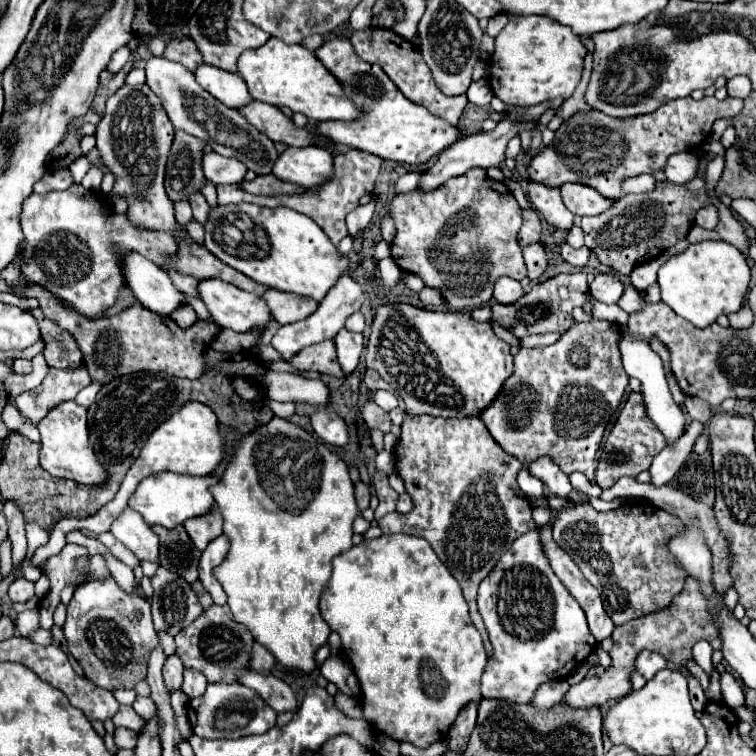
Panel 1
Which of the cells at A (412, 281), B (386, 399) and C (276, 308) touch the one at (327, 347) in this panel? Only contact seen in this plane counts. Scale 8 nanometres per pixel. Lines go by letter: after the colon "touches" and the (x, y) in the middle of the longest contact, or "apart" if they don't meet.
A: apart
B: apart
C: apart

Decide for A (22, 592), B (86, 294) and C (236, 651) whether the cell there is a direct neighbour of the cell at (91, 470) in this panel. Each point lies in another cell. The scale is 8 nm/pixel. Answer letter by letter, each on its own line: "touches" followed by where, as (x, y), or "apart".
A: apart
B: apart
C: apart

